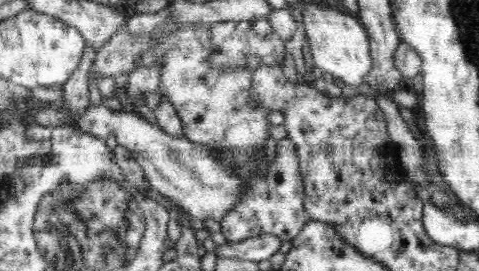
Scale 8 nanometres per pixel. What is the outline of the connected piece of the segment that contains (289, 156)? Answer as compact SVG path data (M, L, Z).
M288 136L278 141L275 161L266 168L246 180L245 194L239 198L233 210L223 216L221 232L227 241L241 242L262 234L273 234L282 241L291 241L310 219L303 204L305 185L296 146Z

